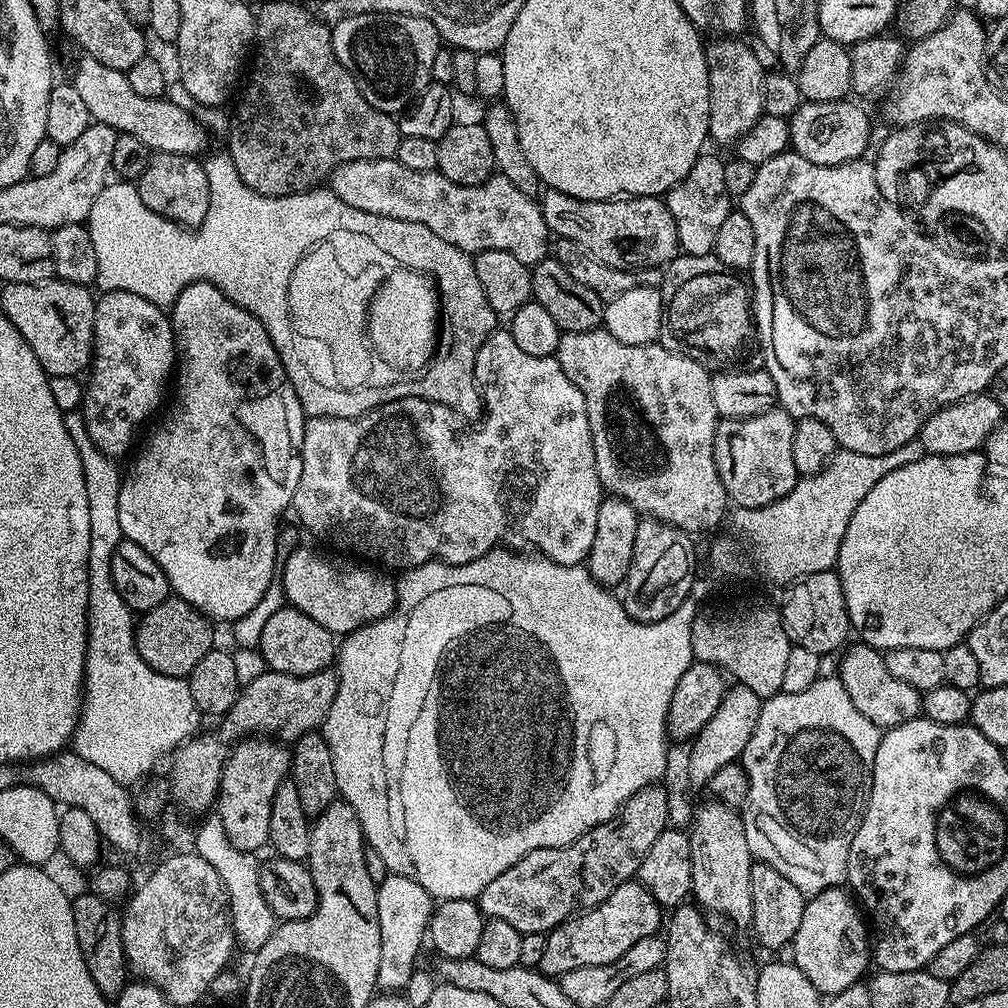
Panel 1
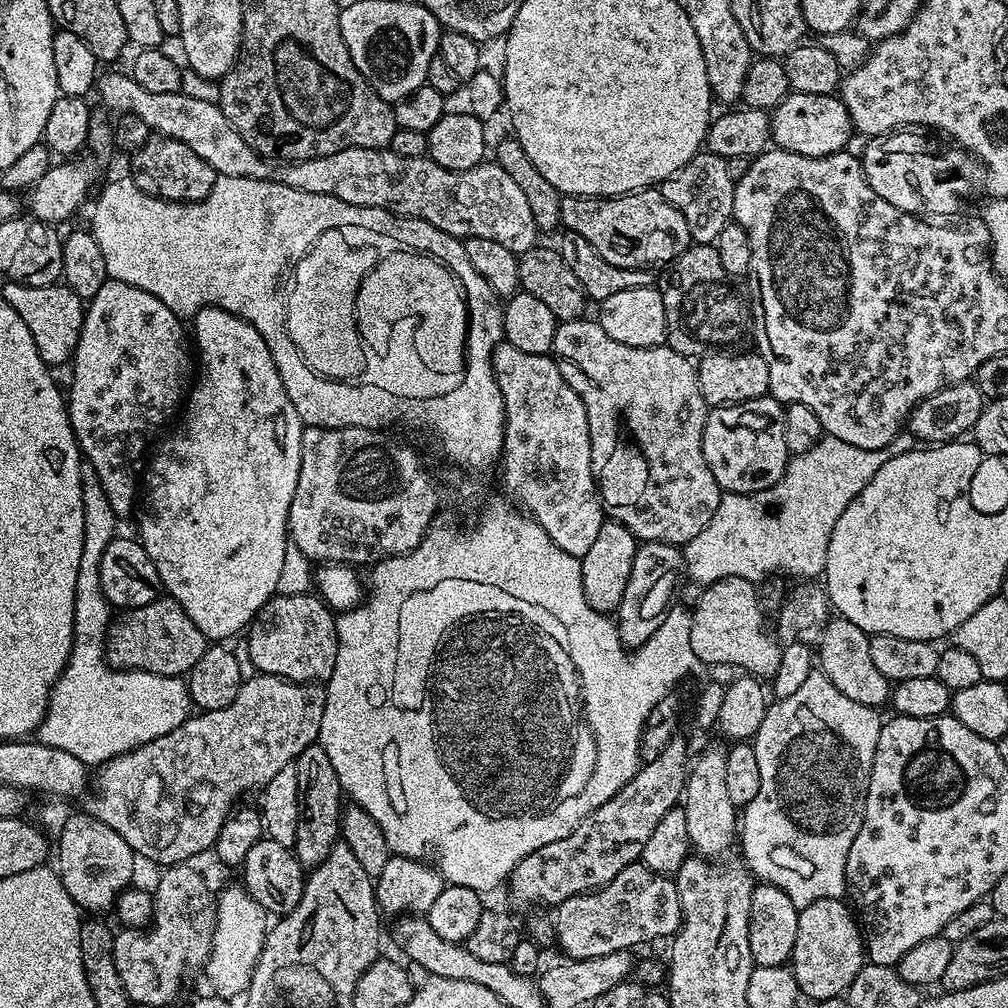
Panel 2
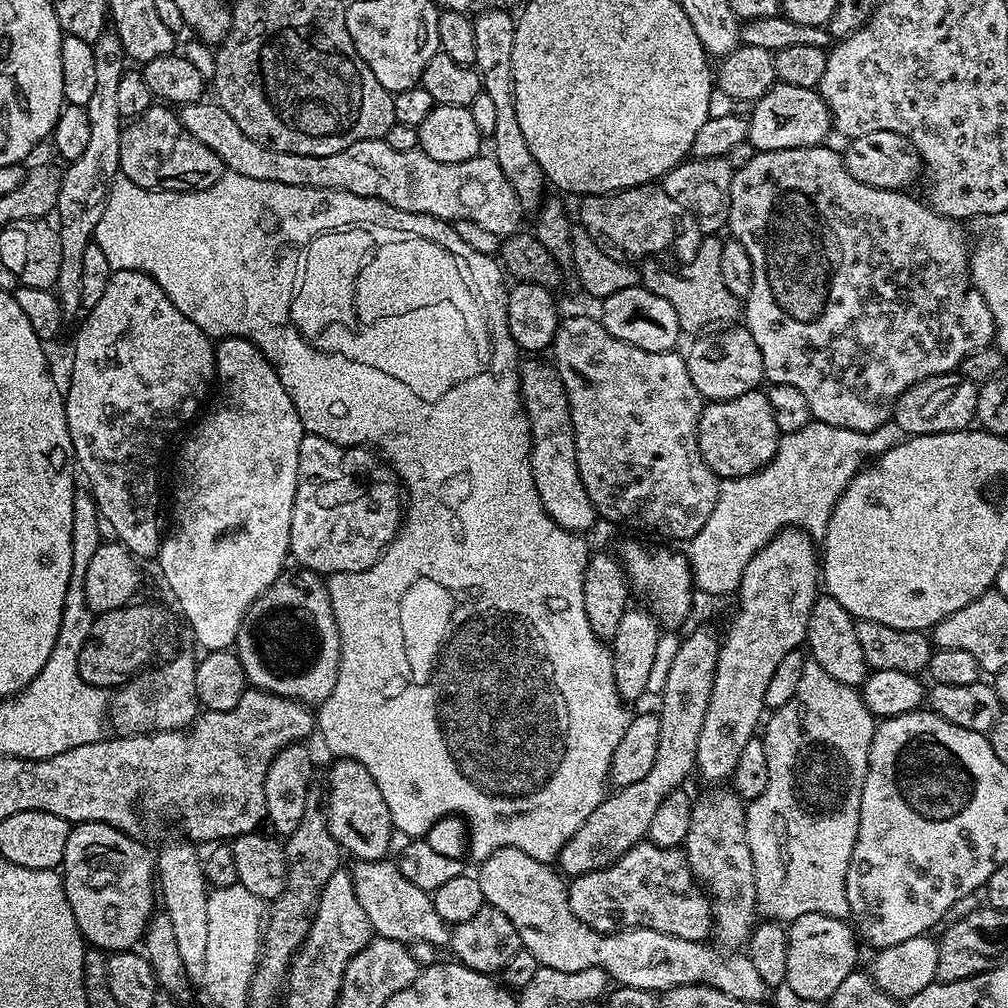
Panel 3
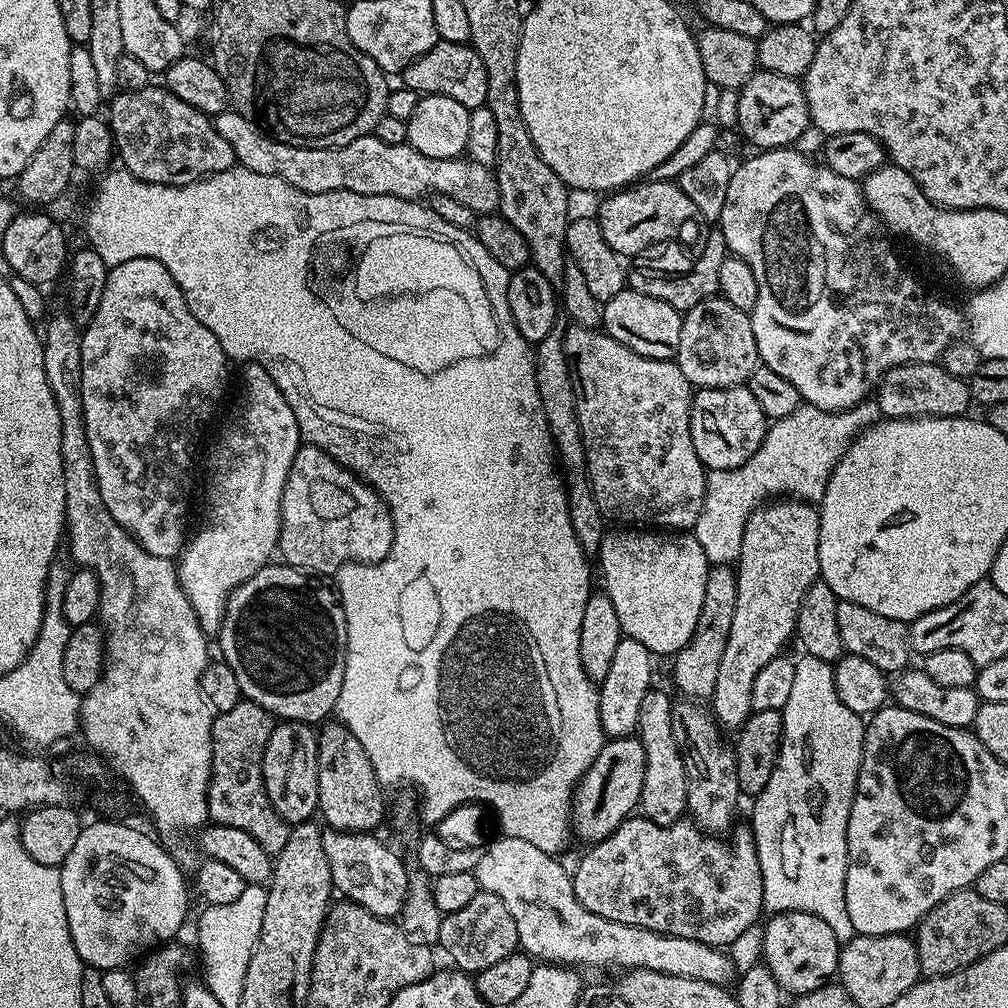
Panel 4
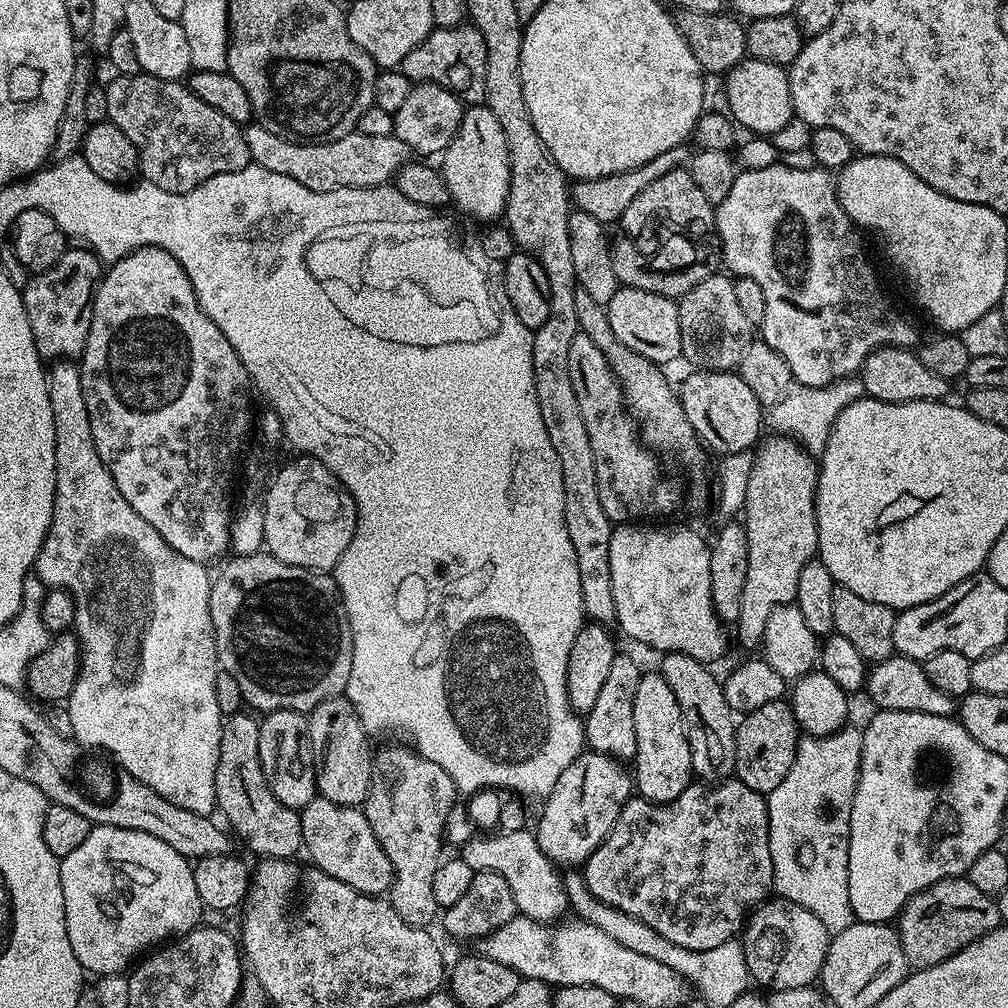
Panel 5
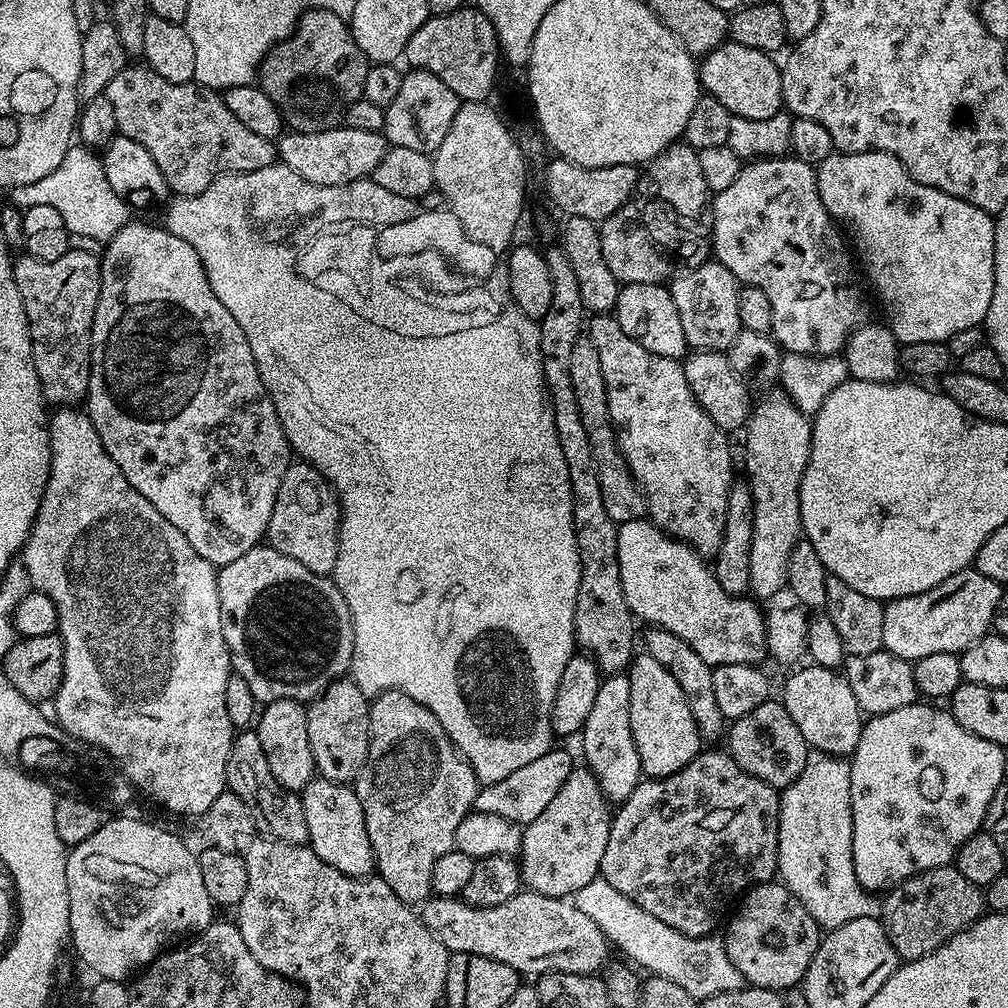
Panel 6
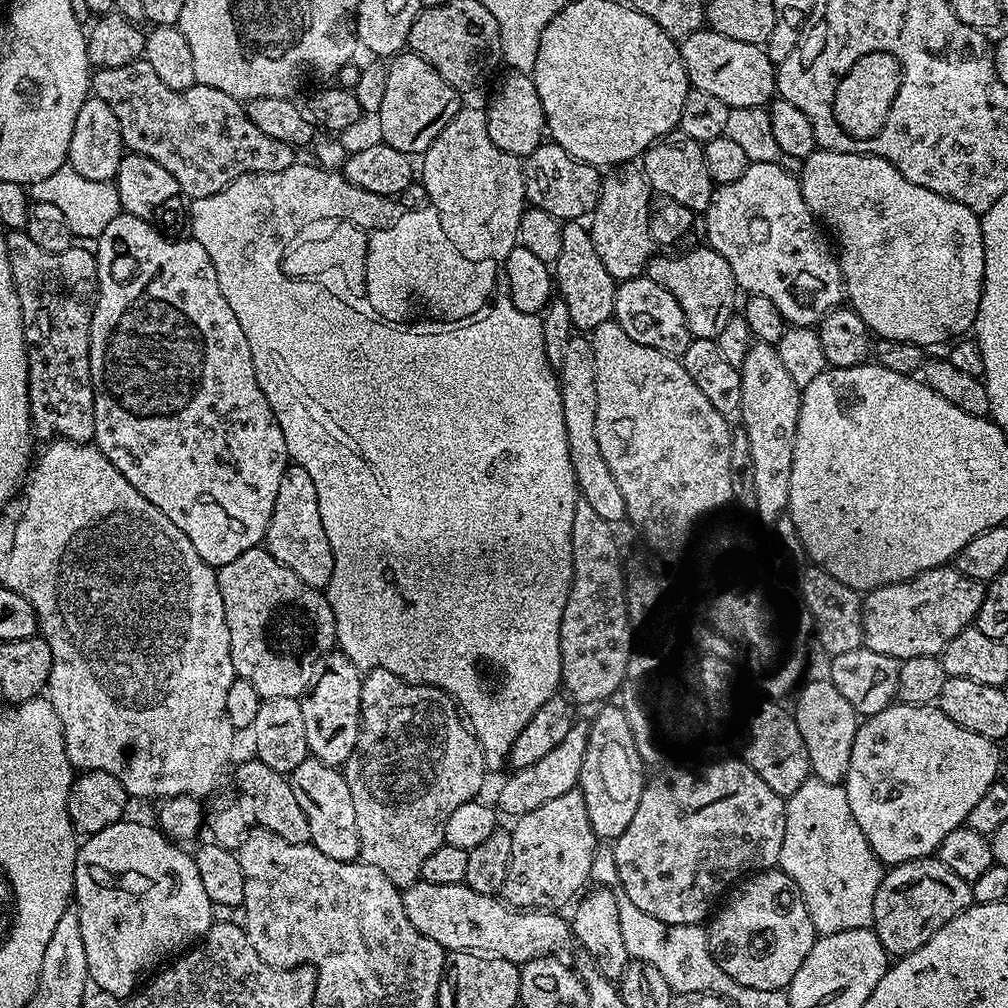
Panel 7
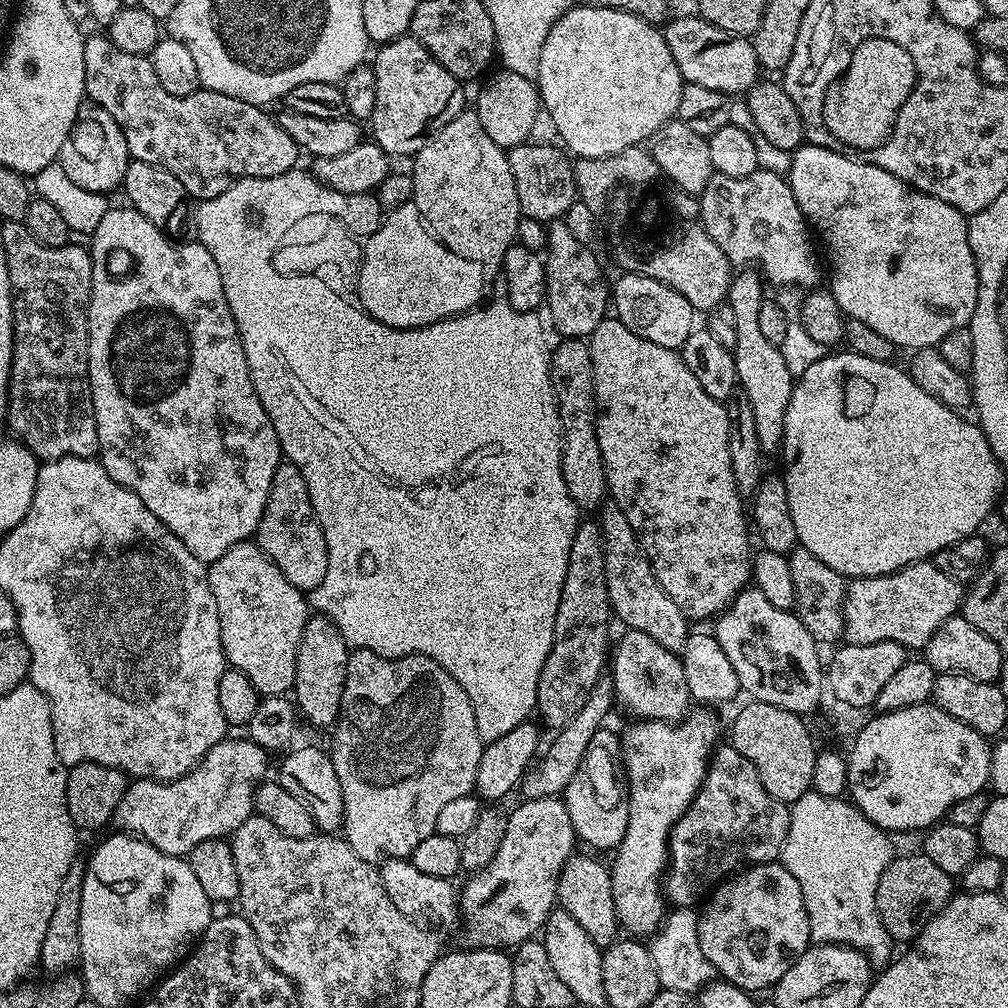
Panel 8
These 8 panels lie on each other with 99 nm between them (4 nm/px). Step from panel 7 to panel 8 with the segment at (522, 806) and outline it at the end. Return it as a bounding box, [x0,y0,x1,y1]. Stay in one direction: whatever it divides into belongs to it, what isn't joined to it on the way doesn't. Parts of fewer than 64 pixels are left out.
[519,678,614,800]

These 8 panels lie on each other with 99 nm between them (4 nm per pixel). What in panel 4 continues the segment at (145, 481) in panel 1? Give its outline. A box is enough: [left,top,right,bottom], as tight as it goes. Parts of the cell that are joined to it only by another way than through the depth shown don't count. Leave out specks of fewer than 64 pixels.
[178,363,302,634]

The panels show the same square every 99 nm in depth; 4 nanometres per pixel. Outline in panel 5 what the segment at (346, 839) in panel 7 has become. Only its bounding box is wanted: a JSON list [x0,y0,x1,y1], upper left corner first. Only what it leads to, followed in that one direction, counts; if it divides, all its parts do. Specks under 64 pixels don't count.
[299,795,391,897]

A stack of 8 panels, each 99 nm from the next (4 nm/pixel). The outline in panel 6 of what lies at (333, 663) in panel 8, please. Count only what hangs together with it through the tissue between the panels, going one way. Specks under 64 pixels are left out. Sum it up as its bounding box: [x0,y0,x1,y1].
[306,678,369,784]

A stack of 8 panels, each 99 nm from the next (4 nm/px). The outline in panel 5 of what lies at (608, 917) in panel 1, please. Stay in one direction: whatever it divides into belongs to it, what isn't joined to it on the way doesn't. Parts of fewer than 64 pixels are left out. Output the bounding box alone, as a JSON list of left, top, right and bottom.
[582,778,774,952]

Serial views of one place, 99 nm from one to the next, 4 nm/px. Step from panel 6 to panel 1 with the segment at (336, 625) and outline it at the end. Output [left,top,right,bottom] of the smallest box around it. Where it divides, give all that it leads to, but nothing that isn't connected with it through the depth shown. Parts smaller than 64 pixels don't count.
[258,606,338,676]

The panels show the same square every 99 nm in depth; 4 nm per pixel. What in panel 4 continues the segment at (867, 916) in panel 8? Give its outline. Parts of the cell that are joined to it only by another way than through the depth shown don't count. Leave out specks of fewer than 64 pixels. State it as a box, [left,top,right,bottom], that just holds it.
[750,654,866,942]

